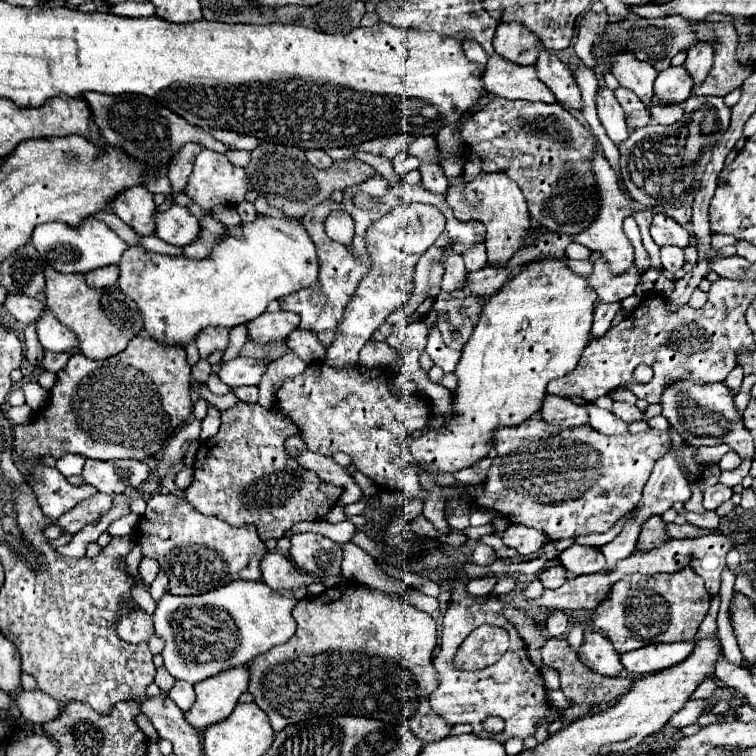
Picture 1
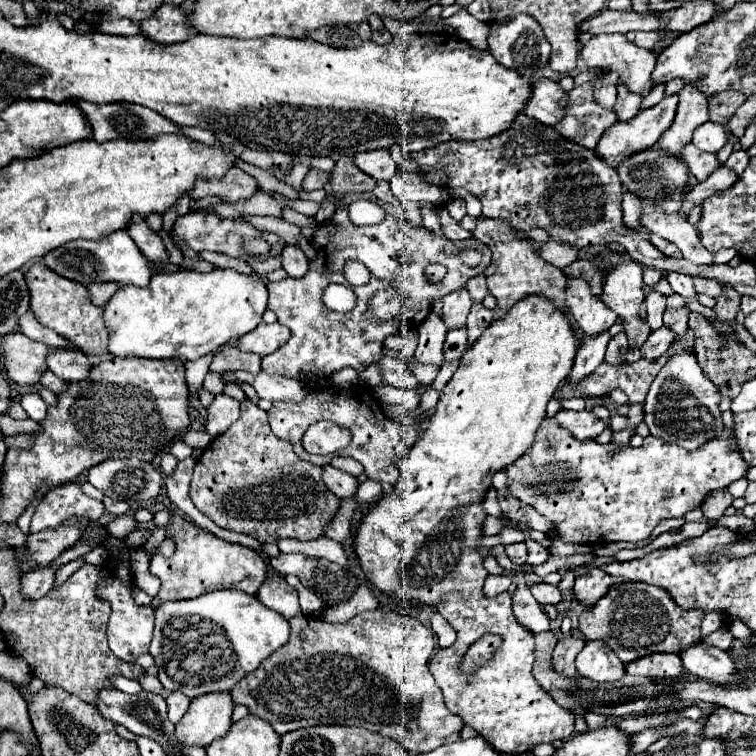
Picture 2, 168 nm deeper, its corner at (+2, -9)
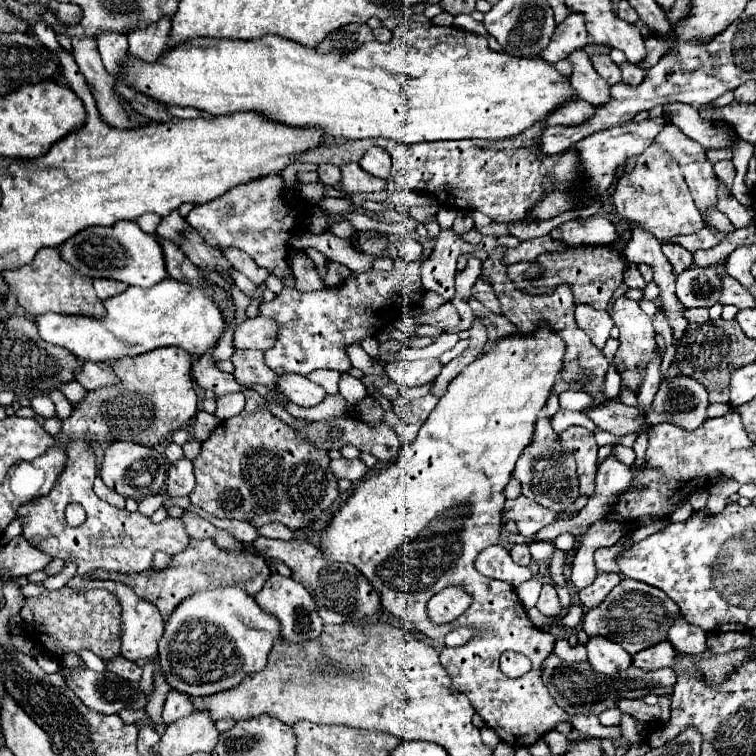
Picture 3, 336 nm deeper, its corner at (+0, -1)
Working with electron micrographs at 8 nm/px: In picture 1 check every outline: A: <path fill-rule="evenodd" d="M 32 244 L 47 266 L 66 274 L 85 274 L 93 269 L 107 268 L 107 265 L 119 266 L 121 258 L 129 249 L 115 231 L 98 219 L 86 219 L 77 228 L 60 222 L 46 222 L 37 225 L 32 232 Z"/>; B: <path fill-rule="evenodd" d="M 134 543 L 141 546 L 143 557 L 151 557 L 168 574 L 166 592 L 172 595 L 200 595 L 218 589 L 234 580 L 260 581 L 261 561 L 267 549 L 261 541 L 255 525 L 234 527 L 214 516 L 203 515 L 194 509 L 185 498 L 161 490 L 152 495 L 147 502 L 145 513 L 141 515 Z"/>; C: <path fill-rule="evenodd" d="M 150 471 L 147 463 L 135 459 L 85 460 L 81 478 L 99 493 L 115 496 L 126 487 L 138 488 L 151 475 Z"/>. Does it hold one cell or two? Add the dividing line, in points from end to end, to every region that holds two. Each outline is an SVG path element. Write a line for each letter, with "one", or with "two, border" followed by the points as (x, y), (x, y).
A: one
B: one
C: one

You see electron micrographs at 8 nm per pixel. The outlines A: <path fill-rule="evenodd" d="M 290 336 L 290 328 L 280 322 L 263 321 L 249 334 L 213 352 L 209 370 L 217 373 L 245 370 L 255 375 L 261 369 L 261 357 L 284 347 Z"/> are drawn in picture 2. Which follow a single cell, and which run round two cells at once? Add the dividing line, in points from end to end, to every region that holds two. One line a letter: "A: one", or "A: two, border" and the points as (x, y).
A: two, border (232, 343), (239, 349), (257, 353), (260, 357)

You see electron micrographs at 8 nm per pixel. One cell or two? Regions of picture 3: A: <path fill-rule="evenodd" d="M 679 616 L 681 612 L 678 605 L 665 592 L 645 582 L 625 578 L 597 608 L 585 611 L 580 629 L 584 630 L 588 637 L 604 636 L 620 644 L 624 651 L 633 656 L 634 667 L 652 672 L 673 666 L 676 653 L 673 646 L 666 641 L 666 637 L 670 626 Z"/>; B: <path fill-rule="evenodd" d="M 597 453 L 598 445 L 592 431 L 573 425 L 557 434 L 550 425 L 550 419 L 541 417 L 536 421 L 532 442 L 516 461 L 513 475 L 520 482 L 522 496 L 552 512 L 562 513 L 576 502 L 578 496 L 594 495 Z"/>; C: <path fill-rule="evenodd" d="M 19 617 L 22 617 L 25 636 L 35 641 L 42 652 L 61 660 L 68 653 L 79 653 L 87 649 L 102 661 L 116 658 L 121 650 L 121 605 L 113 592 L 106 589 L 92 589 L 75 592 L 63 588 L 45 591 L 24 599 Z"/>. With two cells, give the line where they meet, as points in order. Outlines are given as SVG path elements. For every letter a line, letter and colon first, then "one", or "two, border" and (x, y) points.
A: two, border (665, 641), (653, 643), (638, 651), (634, 656)
B: two, border (559, 434), (558, 442), (566, 451), (570, 451), (575, 459), (579, 495)
C: one

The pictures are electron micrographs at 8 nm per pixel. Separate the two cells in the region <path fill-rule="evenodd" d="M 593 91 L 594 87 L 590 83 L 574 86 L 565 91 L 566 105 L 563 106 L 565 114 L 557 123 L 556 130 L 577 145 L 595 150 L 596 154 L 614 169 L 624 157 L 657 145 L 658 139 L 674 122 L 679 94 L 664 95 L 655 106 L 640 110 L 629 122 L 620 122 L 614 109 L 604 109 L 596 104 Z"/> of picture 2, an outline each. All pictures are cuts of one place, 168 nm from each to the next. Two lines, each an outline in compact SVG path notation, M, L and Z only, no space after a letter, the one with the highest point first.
M590 83L565 91L565 114L556 125L563 137L590 150L594 150L602 134L619 121L614 109L604 109L596 104L593 91Z
M679 94L664 95L664 98L655 106L640 110L637 116L629 122L618 121L617 124L610 126L610 129L602 134L598 145L594 148L596 154L604 159L604 161L608 163L608 166L616 169L624 157L657 145L658 139L662 137L662 134L664 134L674 122L678 101Z

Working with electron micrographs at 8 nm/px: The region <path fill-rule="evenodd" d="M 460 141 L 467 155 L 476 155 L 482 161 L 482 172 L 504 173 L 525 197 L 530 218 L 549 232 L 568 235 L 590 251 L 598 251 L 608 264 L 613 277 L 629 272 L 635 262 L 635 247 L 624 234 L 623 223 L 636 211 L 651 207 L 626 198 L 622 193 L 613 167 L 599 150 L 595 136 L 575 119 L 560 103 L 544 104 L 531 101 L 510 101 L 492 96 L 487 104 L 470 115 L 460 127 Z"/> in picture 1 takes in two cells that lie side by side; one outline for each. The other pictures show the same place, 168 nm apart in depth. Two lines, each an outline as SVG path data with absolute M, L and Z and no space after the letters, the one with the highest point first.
M492 96L487 104L458 127L458 131L467 155L473 153L482 161L481 173L504 173L524 195L530 218L549 232L574 238L596 220L600 210L600 192L592 171L592 159L600 151L599 145L595 136L560 103L510 101Z
M600 151L592 159L592 171L600 192L600 210L596 220L583 233L578 233L578 235L574 236L572 242L579 243L592 252L598 251L602 255L601 259L605 260L605 264L608 264L609 272L613 277L623 276L631 270L635 262L635 247L624 234L624 220L631 218L636 211L652 209L644 206L644 204L635 202L633 199L628 199L622 194L623 192L617 182L617 174Z

